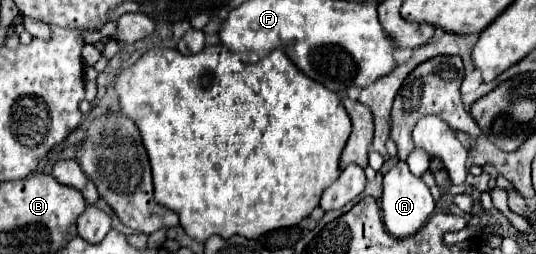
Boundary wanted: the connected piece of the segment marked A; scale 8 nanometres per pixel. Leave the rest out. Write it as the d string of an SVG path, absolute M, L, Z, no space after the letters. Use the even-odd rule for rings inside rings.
M398 162L388 174L384 174L384 194L382 194L382 218L392 236L406 238L418 232L424 222L434 212L434 198L424 180L410 172L406 162Z

